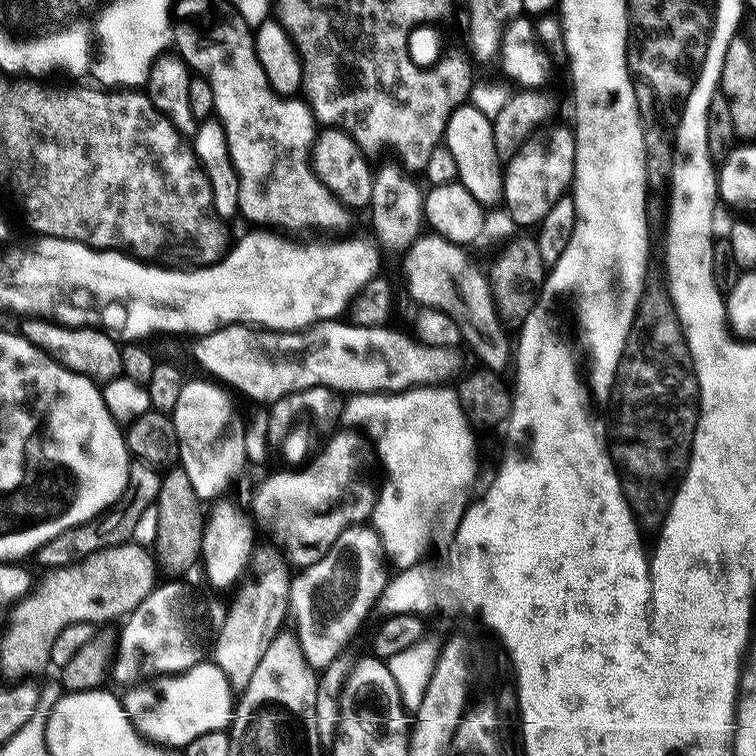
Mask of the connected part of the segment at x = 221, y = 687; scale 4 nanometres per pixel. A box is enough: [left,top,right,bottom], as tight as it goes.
[121,660,235,748]

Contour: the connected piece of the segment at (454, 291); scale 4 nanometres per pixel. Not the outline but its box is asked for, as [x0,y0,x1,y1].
[404,234,510,370]

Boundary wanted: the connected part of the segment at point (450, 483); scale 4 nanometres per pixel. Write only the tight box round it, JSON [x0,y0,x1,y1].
[344,386,476,569]

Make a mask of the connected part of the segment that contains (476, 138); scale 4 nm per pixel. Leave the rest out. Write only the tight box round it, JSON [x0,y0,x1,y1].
[442,102,504,210]

